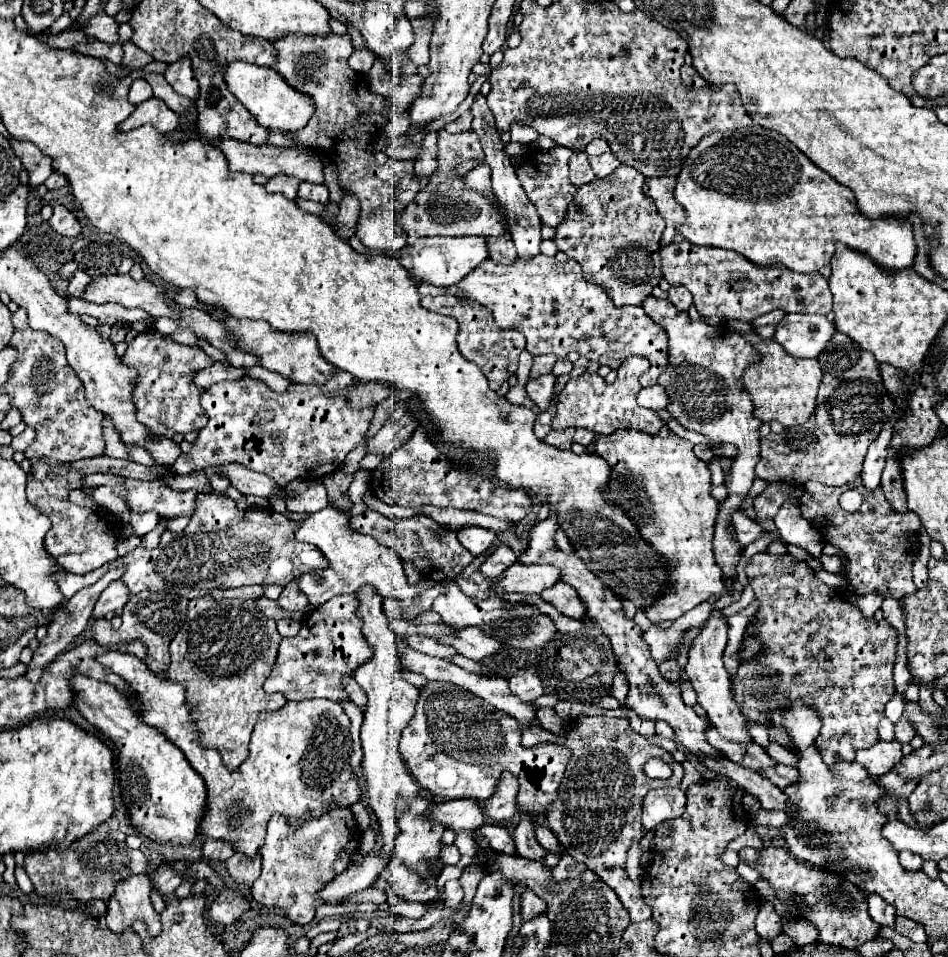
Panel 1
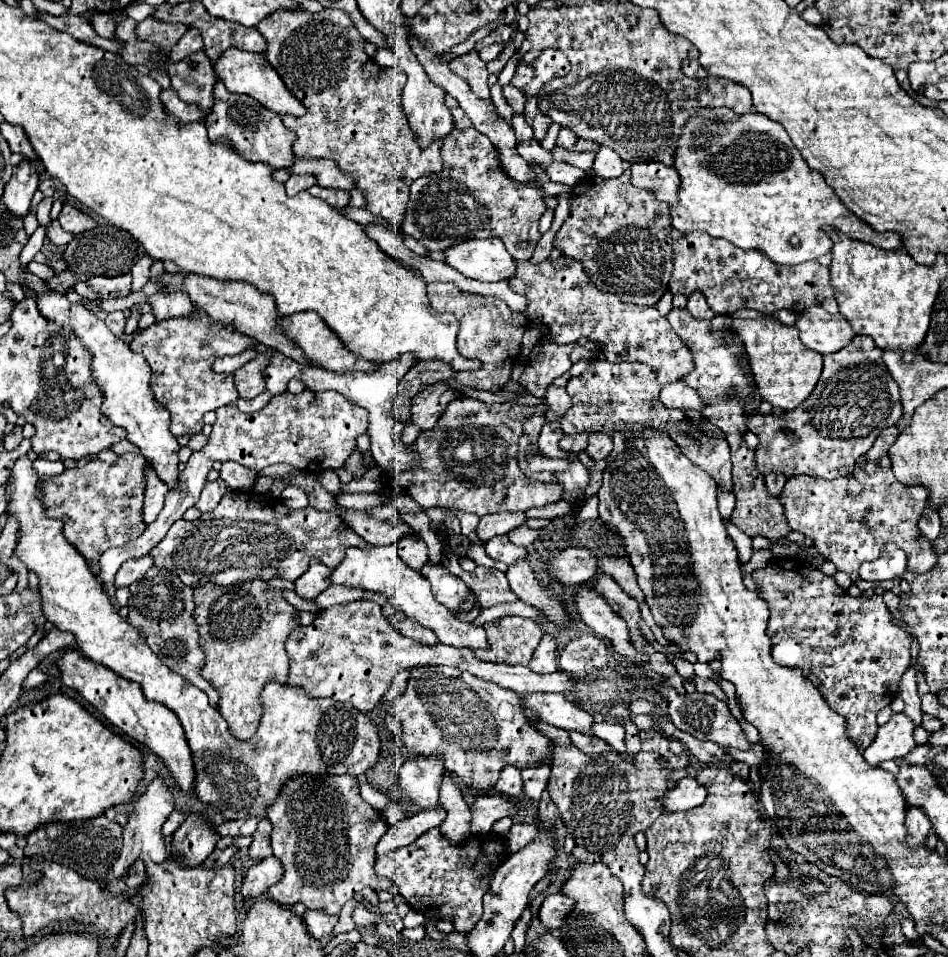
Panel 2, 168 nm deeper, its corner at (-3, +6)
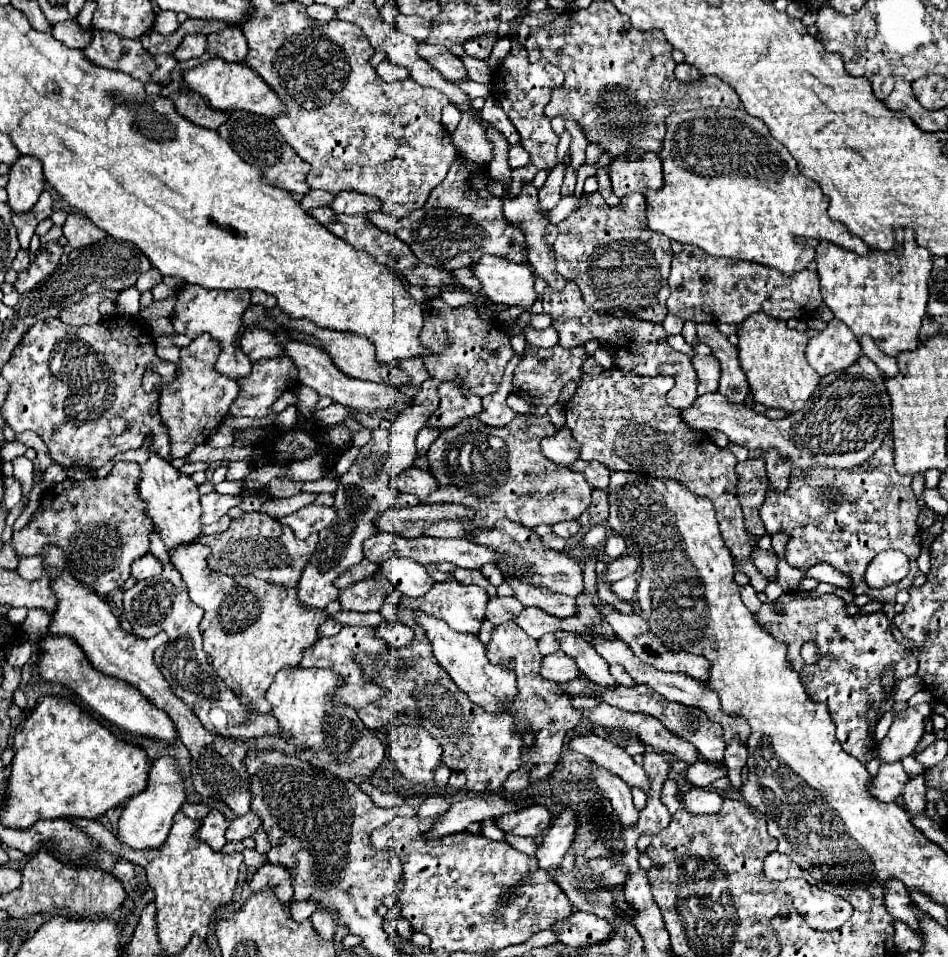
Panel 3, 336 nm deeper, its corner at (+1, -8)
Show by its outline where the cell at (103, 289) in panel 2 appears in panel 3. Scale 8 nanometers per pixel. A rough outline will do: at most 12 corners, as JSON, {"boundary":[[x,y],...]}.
{"boundary":[[125,289],[115,301],[125,319],[139,313],[139,291]]}

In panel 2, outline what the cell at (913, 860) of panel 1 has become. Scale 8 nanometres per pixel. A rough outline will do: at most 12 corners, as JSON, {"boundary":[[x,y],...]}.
{"boundary":[[919,807],[905,817],[909,845],[925,845],[931,823]]}

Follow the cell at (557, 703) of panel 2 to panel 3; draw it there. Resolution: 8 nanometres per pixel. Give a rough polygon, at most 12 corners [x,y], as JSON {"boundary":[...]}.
{"boundary":[[583,735],[571,749],[649,791],[649,777],[631,755],[609,739]]}

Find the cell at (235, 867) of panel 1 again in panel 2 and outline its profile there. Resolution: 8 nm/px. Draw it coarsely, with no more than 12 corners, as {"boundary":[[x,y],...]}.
{"boundary":[[263,819],[253,833],[249,857],[261,861],[271,853],[271,821]]}

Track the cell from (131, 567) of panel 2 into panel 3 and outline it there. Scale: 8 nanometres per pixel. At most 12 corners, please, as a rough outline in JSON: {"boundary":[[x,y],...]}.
{"boundary":[[153,553],[131,565],[137,581],[161,575],[163,565]]}

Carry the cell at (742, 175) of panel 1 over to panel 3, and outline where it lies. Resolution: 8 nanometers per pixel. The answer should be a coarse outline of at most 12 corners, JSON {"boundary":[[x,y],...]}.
{"boundary":[[743,107],[665,119],[653,231],[785,275],[829,197]]}

